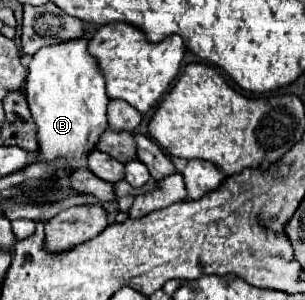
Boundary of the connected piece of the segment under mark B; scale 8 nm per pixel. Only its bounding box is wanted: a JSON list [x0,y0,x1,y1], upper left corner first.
[26,27,108,171]

